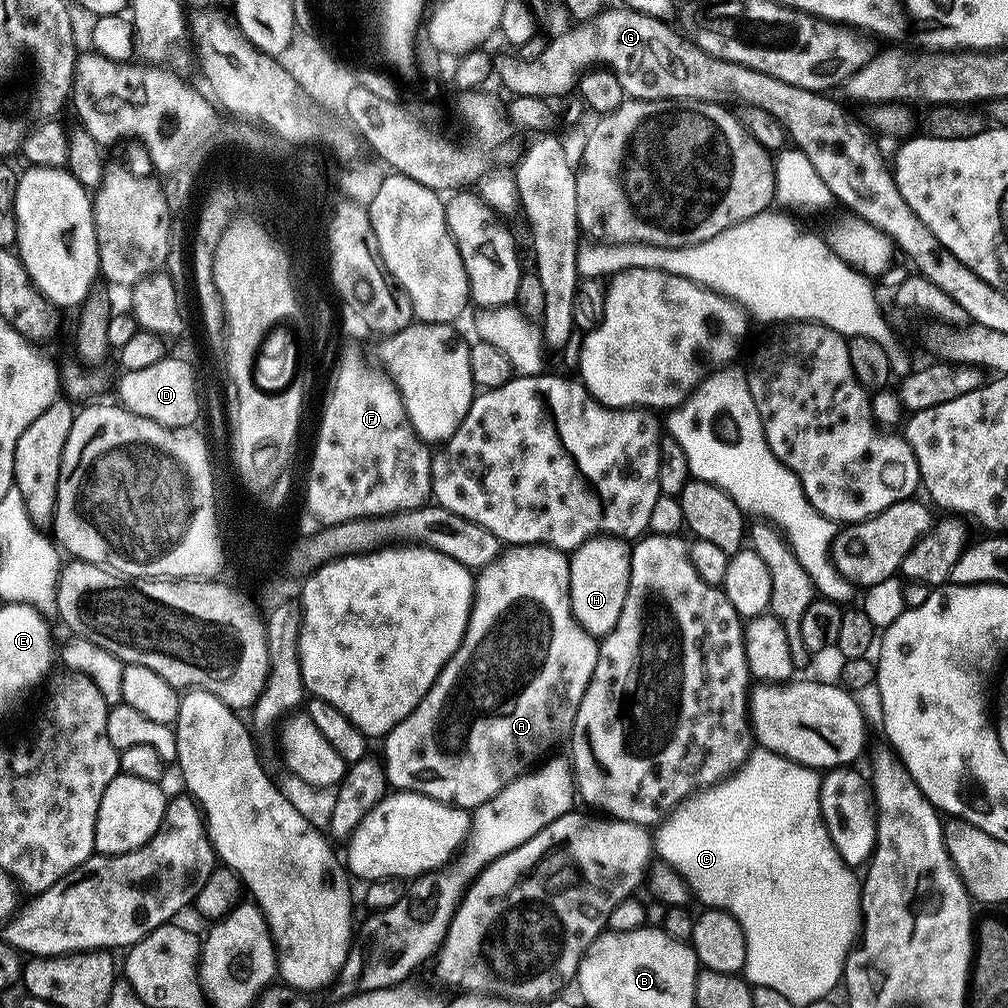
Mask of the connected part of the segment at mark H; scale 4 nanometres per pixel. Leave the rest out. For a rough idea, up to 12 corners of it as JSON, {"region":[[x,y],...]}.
{"region":[[596,536],[571,553],[574,618],[614,630],[626,602],[629,545]]}

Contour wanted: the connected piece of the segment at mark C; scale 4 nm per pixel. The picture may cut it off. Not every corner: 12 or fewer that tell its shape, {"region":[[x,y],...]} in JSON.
{"region":[[753,751],[654,848],[807,1006],[862,928],[817,769]]}

